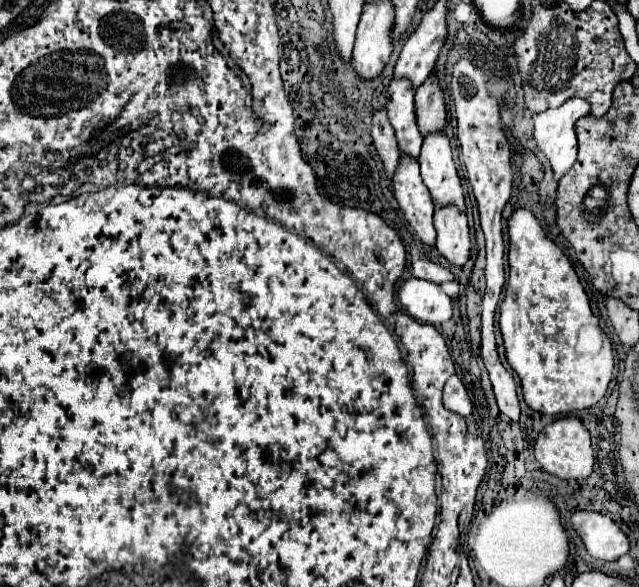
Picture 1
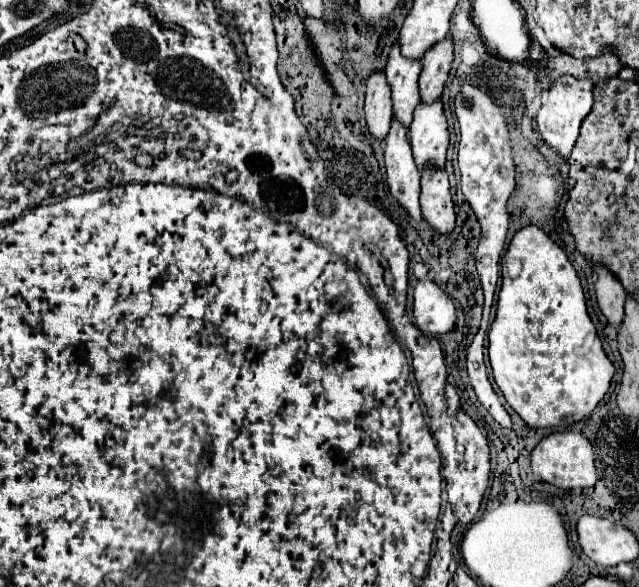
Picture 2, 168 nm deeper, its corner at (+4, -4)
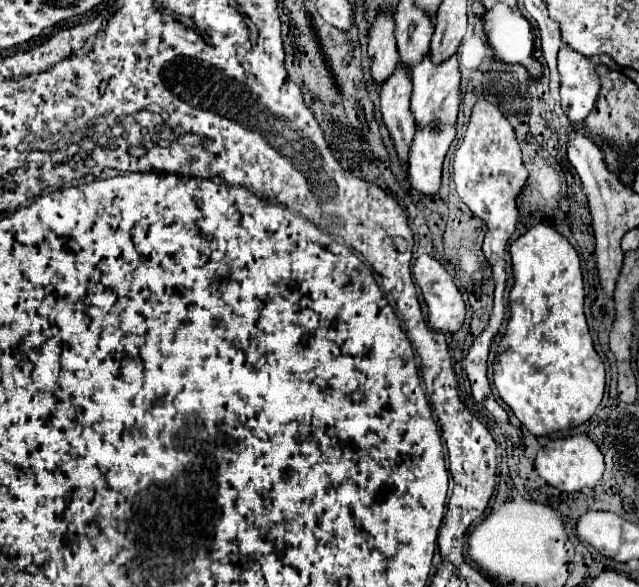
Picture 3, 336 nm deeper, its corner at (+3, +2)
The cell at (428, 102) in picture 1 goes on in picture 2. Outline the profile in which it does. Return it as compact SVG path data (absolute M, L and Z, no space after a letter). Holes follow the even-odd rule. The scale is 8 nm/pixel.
M451 37L443 39L433 47L433 51L427 51L421 59L423 69L419 77L419 91L421 91L421 103L435 103L441 93L443 85L447 81L449 69L453 61L453 43Z

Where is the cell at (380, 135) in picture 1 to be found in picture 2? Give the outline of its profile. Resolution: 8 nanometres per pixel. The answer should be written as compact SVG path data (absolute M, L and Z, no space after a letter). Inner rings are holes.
M373 73L367 81L367 95L365 95L365 121L369 133L385 143L391 123L393 123L393 111L391 111L391 95L389 85L385 83L385 73Z

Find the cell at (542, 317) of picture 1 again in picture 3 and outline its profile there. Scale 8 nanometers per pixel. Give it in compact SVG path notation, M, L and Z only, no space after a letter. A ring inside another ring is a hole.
M534 225L530 231L526 231L522 237L518 237L512 245L510 245L510 255L512 255L512 269L514 269L514 287L510 291L510 321L508 321L508 327L506 327L506 333L500 341L500 347L498 347L498 363L494 365L492 373L494 373L494 387L500 395L500 399L514 411L514 415L518 417L518 421L536 437L542 437L542 435L550 435L550 433L556 433L556 431L564 431L568 427L576 427L576 425L582 425L586 423L594 411L598 409L600 401L602 401L602 395L604 395L604 375L606 375L606 369L604 369L604 363L602 359L598 357L598 353L594 351L594 345L592 345L592 339L590 339L590 333L588 333L588 325L586 325L586 317L584 317L584 311L582 311L582 305L584 305L584 285L582 285L582 271L580 271L580 259L578 259L578 253L574 251L574 247L568 243L568 239L564 239L556 229L548 227L548 225Z

